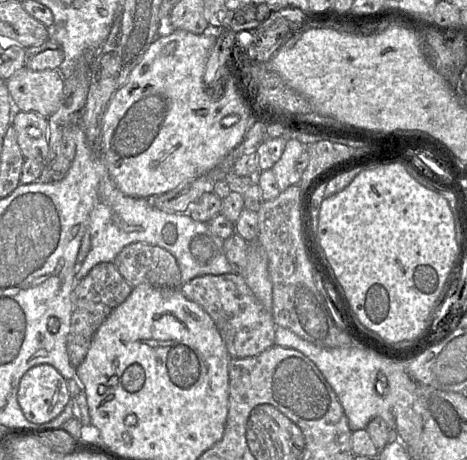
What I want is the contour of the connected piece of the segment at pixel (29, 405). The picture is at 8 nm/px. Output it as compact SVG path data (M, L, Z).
M49 364L36 365L22 376L17 400L28 421L48 423L64 410L69 401L67 380Z

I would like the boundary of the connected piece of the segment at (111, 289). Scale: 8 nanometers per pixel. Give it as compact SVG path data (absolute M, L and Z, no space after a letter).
M112 262L97 264L75 284L72 290L70 332L67 336L67 353L72 366L77 368L83 362L97 329L110 313L128 298L132 289Z

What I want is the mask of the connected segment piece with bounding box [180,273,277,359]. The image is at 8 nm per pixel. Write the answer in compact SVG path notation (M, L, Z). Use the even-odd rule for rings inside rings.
M239 273L202 275L180 287L183 295L197 303L211 317L231 358L256 356L272 347L277 325L271 312L255 297Z

